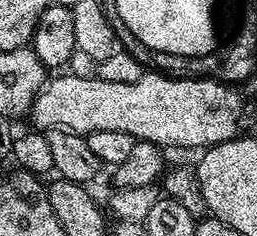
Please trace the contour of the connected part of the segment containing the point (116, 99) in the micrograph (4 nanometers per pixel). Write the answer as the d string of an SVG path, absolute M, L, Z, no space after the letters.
M145 71L135 79L113 79L99 75L78 79L65 72L47 82L36 94L30 118L37 130L68 129L71 133L125 133L138 141L149 141L172 149L203 151L241 136L240 97L233 86L206 77L170 77Z

